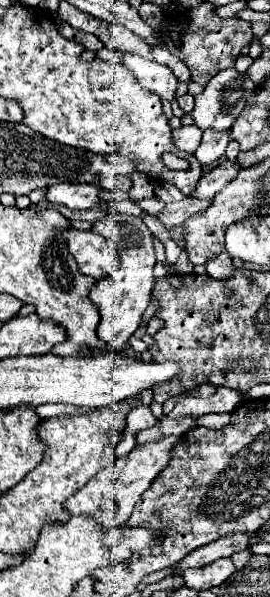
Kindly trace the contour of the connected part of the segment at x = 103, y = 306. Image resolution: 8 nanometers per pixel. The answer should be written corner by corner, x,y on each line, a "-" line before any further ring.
114,213
108,215
106,219
94,223
92,231
112,239
118,245
122,265
120,269
106,277
104,281
98,281
94,289
90,291
90,301
96,305
100,313
100,323
98,323
98,337
104,341
104,349
86,349
80,347
80,355
100,355
100,353
120,353
128,339
134,335
134,331
140,327
142,315
150,303
150,293
154,289
154,265
156,265
156,255
154,255
154,245
152,245
152,235
146,223
138,217
124,215
124,213

